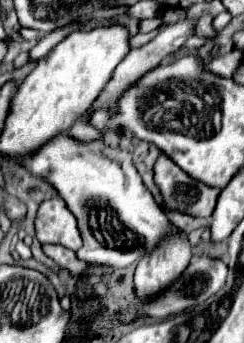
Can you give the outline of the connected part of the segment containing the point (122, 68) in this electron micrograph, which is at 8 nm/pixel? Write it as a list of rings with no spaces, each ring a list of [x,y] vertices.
[[[182,18],[178,22],[172,22],[164,26],[148,44],[140,48],[132,48],[126,58],[116,66],[114,76],[98,96],[94,104],[102,104],[102,100],[110,100],[110,96],[118,96],[122,88],[128,88],[142,76],[142,72],[148,72],[150,68],[156,68],[166,56],[174,54],[178,48],[184,46],[184,42],[194,34],[196,20]]]

